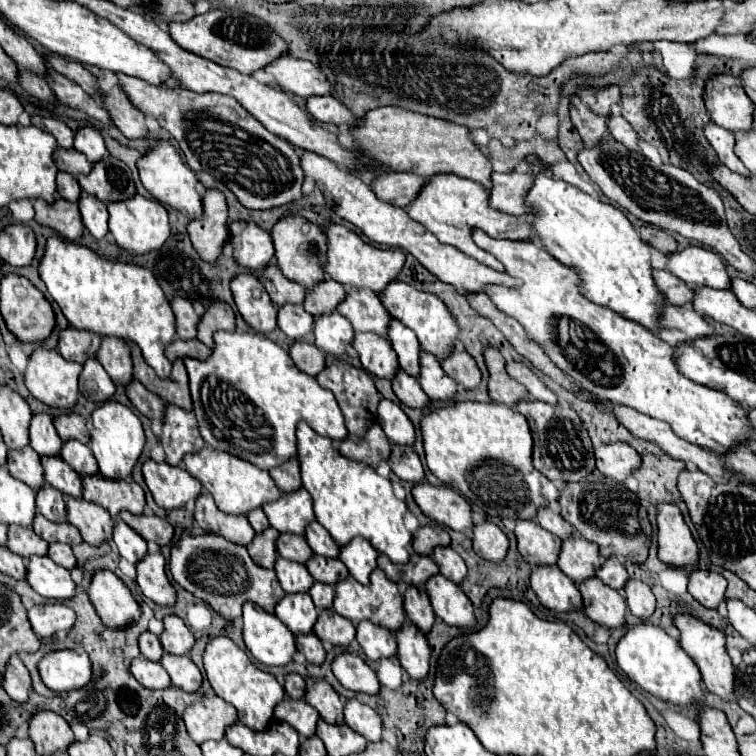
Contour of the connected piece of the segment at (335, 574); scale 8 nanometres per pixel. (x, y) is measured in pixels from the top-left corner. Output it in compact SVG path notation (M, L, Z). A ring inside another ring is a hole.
M314 554L314 558L310 558L310 562L306 562L306 568L314 580L332 584L332 586L350 576L344 562L340 562L338 558L322 558L322 556Z

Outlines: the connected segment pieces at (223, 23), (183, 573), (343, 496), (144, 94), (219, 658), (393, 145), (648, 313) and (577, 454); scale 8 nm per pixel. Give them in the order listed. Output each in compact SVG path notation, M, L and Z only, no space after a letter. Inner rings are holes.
M210 10L202 16L194 16L190 22L184 24L172 22L168 26L168 32L174 42L178 42L178 46L182 46L184 50L200 54L202 58L208 58L220 66L234 68L242 74L262 70L272 60L278 60L278 56L288 54L286 42L278 34L274 34L274 30L266 26L266 22L238 10Z
M184 532L170 550L170 574L176 584L184 590L210 604L222 618L234 622L242 618L242 604L246 600L256 602L266 612L274 612L276 602L286 594L274 574L274 570L262 570L252 562L248 550L234 542L226 542L226 538L218 534L200 534L192 536L192 532Z
M298 422L296 426L296 446L302 486L314 500L316 520L330 532L330 536L340 546L348 544L354 536L362 536L392 562L408 562L412 552L412 532L406 530L402 522L406 502L396 498L390 480L378 476L372 466L344 458L332 438L316 434L306 422Z
M118 74L122 90L130 102L144 114L152 114L164 130L178 142L186 164L194 172L208 172L224 182L248 210L282 206L302 198L304 172L298 164L298 152L280 136L268 132L234 98L224 94L196 94L186 88L152 86L140 78Z
M218 636L208 642L208 646L204 650L204 670L206 670L206 678L208 678L210 686L214 688L214 692L236 708L238 720L242 724L246 724L248 728L252 728L256 732L264 730L268 726L276 704L282 702L282 698L284 698L284 688L276 682L276 678L272 674L262 672L258 666L254 666L250 662L250 658L246 656L246 652L242 648L238 648L226 636Z
M384 106L370 110L362 124L350 132L366 156L378 160L388 170L414 172L424 178L434 174L458 174L460 178L480 182L484 188L490 186L492 164L480 146L472 142L470 130L466 126L414 114L398 106Z
M536 174L534 180L536 182L526 196L526 202L534 210L530 216L534 232L558 262L576 270L580 294L618 312L626 320L638 322L652 334L660 334L666 296L652 278L650 246L640 240L628 218L618 208L592 198L572 184L550 180L544 174Z
M526 400L526 402L518 402L516 410L530 422L530 432L534 438L532 458L534 458L534 468L538 472L542 472L546 478L556 482L578 482L580 478L584 478L594 470L596 458L594 458L592 442L586 430L582 428L578 414L570 406L562 406L562 404L550 406L540 400L532 400L532 402Z

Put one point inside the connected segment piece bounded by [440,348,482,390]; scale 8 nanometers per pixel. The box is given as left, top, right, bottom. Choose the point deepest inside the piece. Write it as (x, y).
(460, 366)

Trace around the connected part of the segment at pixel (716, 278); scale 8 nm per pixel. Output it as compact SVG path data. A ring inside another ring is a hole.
M688 246L680 252L668 254L668 268L692 288L710 286L716 290L730 290L730 276L720 256L706 248Z

